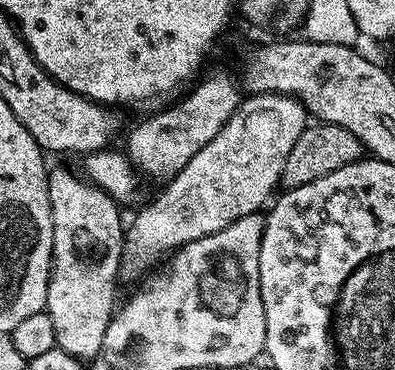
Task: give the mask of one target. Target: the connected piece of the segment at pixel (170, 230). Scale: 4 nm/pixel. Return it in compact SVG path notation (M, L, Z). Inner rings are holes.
M261 92L241 99L230 122L182 166L178 175L167 181L165 192L158 193L156 200L133 218L132 224L130 220L124 233L121 277L132 280L159 256L167 257L183 244L206 238L206 234L246 218L246 214L260 212L277 191L286 154L302 138L309 123L308 112L295 96Z

